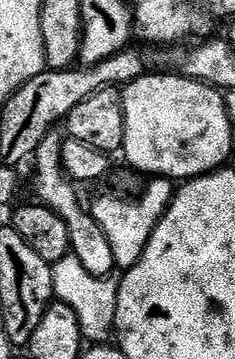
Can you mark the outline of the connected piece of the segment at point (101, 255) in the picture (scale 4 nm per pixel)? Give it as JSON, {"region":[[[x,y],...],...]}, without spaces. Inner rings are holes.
{"region":[[[51,128],[37,146],[37,152],[32,156],[32,162],[35,162],[32,178],[32,186],[37,196],[35,199],[41,205],[51,208],[64,220],[64,224],[68,228],[71,255],[97,278],[107,278],[115,271],[115,257],[112,256],[108,238],[96,224],[95,218],[92,217],[84,204],[83,206],[80,204],[75,183],[66,176],[62,166],[62,148],[65,139],[61,129]]]}

